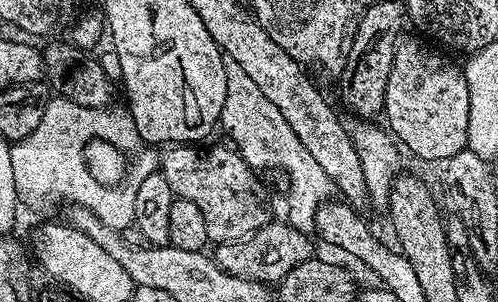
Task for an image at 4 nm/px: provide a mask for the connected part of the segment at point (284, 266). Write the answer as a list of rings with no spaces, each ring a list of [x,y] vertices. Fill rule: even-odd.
[[[287,221],[270,222],[266,227],[253,232],[243,242],[221,244],[215,249],[214,259],[231,276],[241,276],[247,280],[258,280],[269,286],[278,284],[290,270],[304,264],[313,257],[309,235],[292,227]]]

